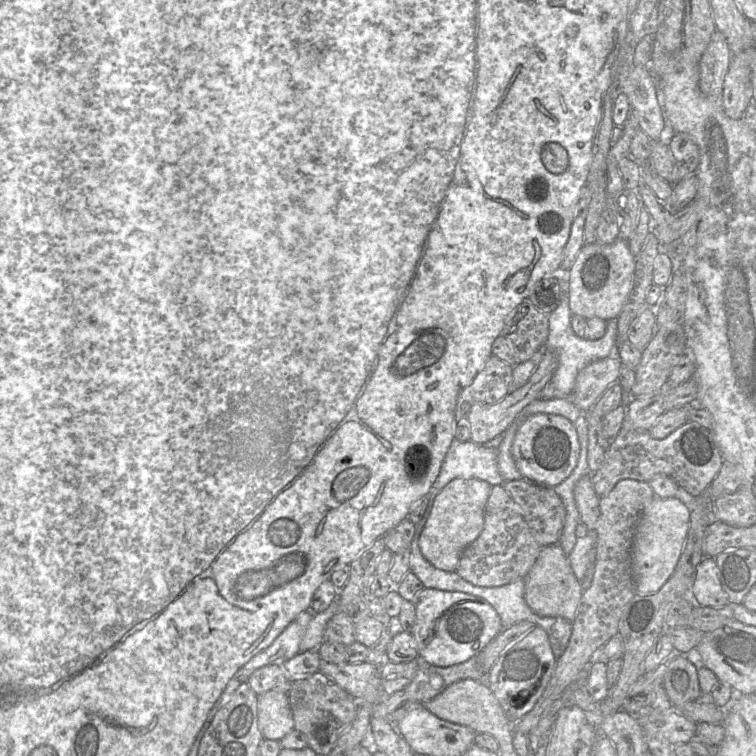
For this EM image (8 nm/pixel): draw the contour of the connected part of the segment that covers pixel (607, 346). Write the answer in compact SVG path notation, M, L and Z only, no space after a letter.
M563 295L558 307L549 314L549 335L546 348L554 352L558 358L558 367L552 378L541 390L540 398L564 398L570 397L574 391L576 377L580 370L597 359L616 355L617 348L617 319L607 321L607 330L603 337L597 340L589 340L578 337L571 326L572 312L569 305L569 296Z

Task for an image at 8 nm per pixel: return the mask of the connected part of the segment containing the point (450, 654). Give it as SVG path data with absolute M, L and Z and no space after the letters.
M424 587L415 601L415 610L416 617L411 634L416 641L418 658L435 666L448 667L469 660L479 654L503 630L499 615L487 601L464 592Z

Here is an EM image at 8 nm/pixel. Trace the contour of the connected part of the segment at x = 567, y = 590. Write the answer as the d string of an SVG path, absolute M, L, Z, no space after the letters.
M558 544L543 547L526 575L524 599L529 608L539 616L562 617L572 623L583 589L562 548Z

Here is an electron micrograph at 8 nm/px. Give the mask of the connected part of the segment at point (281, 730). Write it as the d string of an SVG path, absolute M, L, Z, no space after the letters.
M270 690L259 695L257 714L264 739L280 741L295 729L287 691Z

